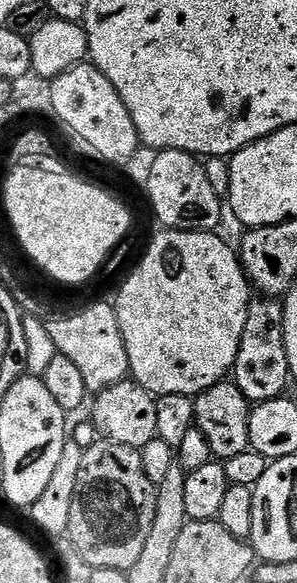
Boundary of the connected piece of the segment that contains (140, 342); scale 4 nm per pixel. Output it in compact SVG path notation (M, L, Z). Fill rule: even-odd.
M159 230L159 235L150 243L150 248L142 255L142 260L134 267L134 272L122 283L118 291L116 310L120 321L120 333L124 337L124 349L128 349L130 375L133 382L148 389L155 397L164 395L189 395L197 397L207 391L212 385L223 382L233 372L236 353L240 349L240 341L244 337L244 321L248 321L248 305L252 298L252 288L249 279L242 272L242 260L238 252L221 239L221 234L212 231L172 231Z

